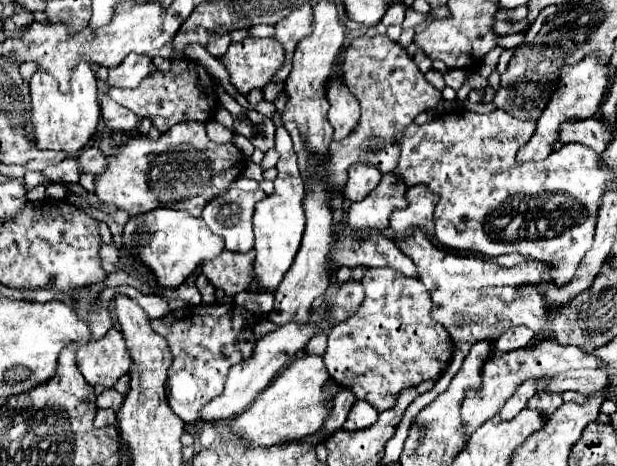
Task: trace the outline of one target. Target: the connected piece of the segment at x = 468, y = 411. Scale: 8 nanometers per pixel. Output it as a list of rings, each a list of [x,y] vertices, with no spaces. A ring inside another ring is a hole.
[[[542,341],[518,351],[510,351],[510,353],[494,353],[486,359],[484,369],[482,369],[482,389],[478,393],[470,393],[464,403],[462,403],[462,419],[466,425],[466,433],[470,435],[478,425],[482,425],[484,421],[492,419],[506,403],[506,399],[520,387],[520,383],[524,383],[526,379],[540,379],[540,377],[550,377],[568,369],[596,369],[600,367],[600,359],[596,359],[594,355],[588,355],[584,351],[580,351],[578,347],[562,347],[554,341]]]

